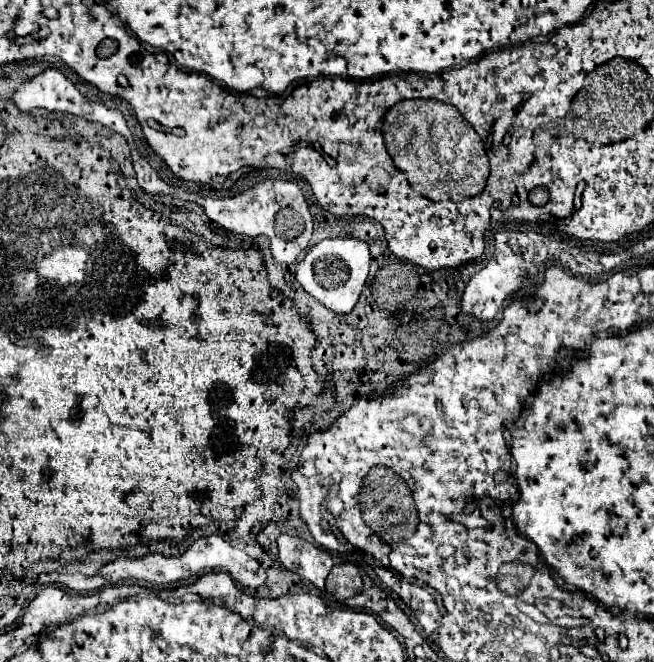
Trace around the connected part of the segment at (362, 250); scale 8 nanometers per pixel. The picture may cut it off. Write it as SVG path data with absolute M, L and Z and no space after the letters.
M332 238L322 240L308 250L304 260L296 266L296 280L310 296L314 296L332 312L348 314L360 298L360 292L368 278L368 266L370 250L366 242L358 238Z

